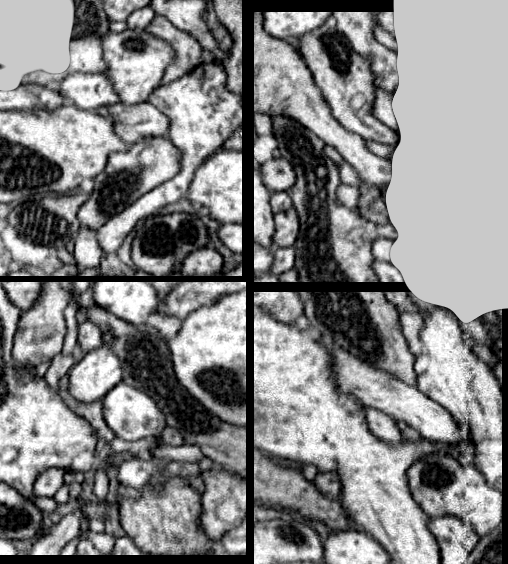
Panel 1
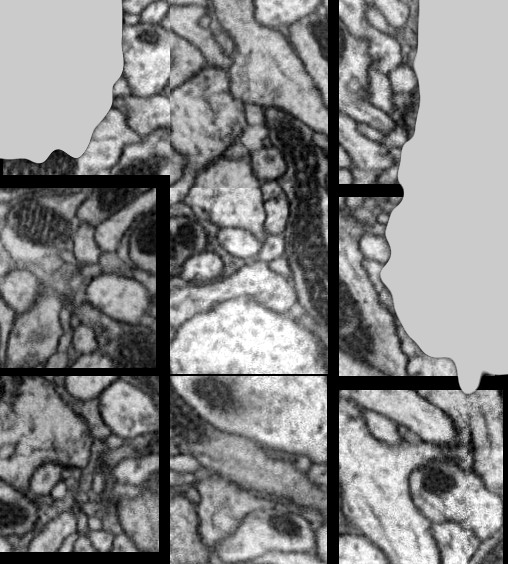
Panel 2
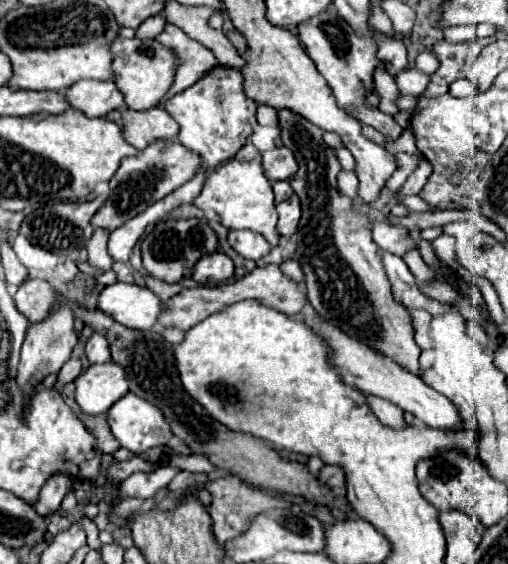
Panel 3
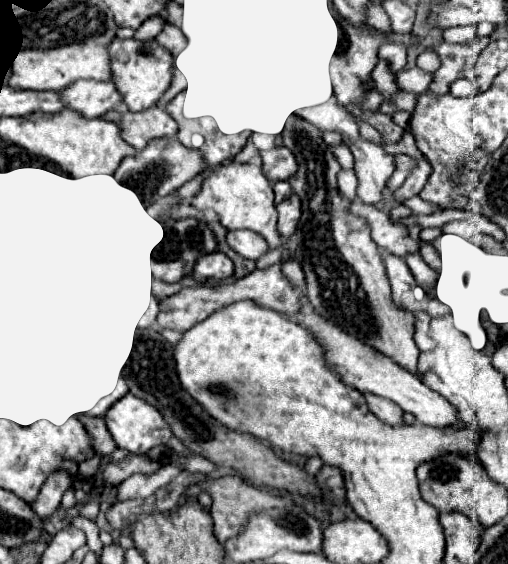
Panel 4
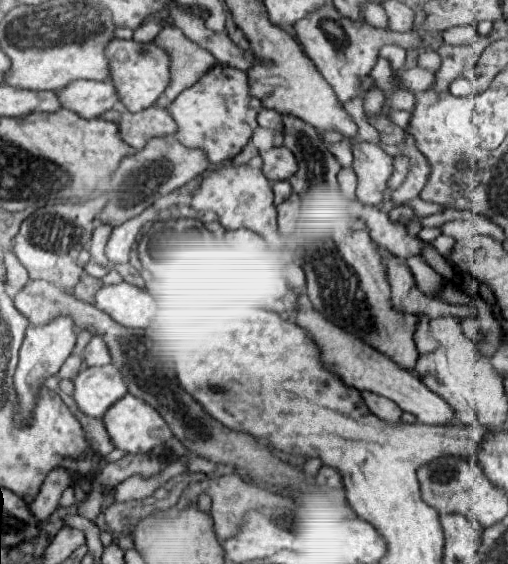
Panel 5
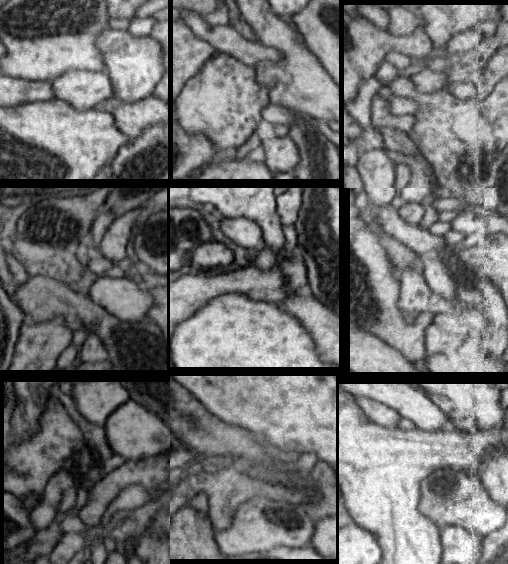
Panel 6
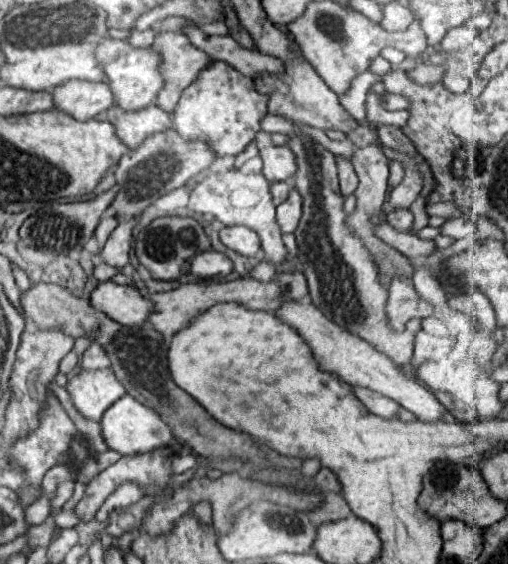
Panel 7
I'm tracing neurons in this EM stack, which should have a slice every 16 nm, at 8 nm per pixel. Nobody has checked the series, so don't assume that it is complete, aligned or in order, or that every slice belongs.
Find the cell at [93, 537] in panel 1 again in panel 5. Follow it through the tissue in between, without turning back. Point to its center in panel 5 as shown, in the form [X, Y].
[113, 557]

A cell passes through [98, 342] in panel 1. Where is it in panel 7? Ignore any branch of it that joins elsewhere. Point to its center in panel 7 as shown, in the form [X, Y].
[95, 358]

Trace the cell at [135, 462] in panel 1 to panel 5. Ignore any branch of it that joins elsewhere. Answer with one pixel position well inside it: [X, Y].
[136, 488]

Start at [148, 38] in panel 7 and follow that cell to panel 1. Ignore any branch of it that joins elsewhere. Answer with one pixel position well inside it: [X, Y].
[140, 20]

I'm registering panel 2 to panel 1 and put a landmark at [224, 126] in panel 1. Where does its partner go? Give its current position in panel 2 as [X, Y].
[225, 132]

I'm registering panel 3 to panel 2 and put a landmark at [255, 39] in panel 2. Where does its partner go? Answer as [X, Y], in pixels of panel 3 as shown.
[266, 39]

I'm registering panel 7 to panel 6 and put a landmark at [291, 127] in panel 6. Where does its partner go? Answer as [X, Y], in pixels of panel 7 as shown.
[288, 136]

